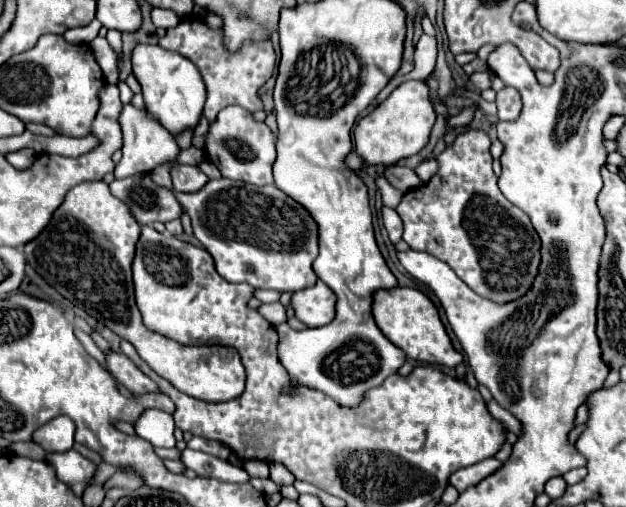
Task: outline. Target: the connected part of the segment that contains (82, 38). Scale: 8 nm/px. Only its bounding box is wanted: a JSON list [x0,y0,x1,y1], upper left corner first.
[63,19,101,43]

